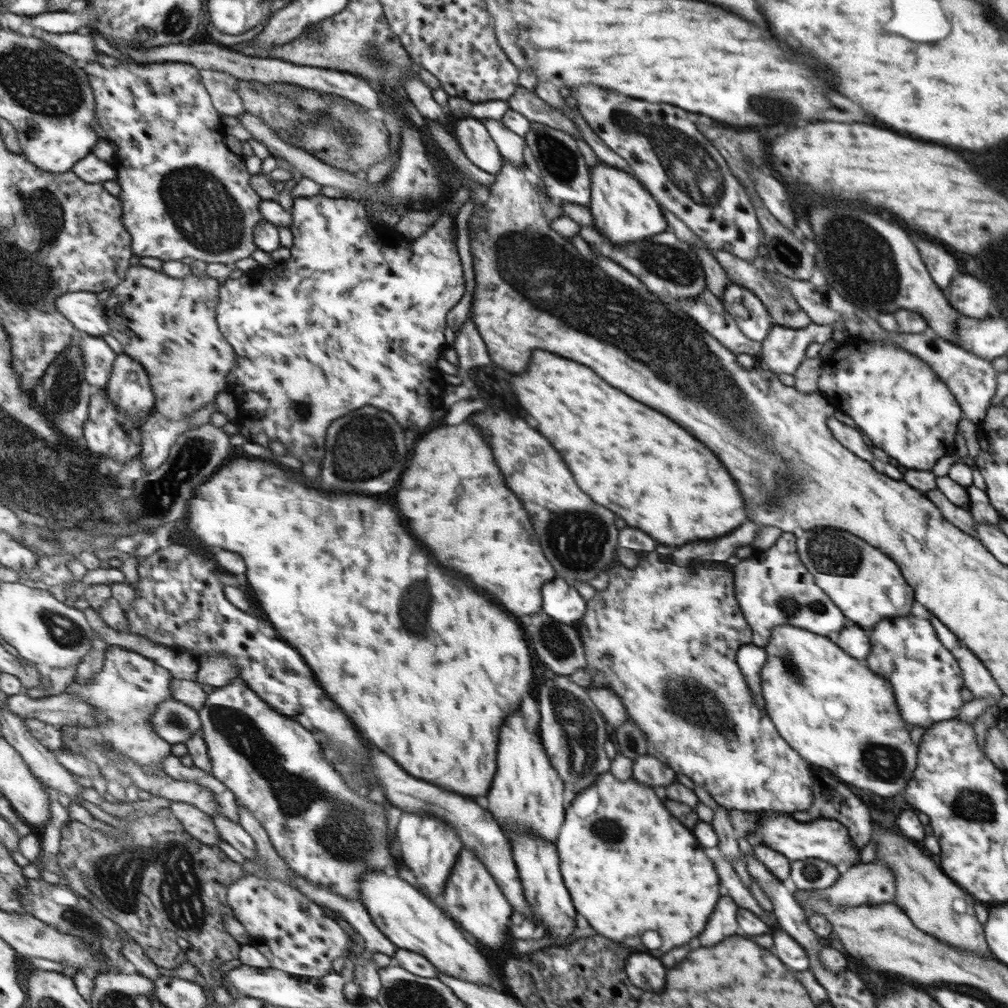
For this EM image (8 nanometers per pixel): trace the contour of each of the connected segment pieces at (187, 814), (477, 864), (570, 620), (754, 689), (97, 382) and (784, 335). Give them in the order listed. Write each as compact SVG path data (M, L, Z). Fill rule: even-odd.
M173 802L171 808L197 841L204 842L210 847L223 846L225 839L218 829L214 816L189 802Z
M465 846L461 852L462 862L458 862L454 878L450 878L450 890L444 891L446 908L462 924L462 928L472 934L474 940L478 939L490 948L498 948L506 942L506 924L512 908L485 863L473 855L471 850L466 850Z
M556 578L550 582L550 586L546 586L544 597L546 602L542 605L543 613L568 626L576 627L587 612L584 597L576 587L568 586L562 578Z
M753 642L740 646L737 652L737 663L741 670L740 673L744 675L752 695L756 698L758 708L762 709L765 709L765 700L762 694L760 672L762 666L766 664L766 658L768 658L766 649L756 646Z
M86 336L80 343L85 355L85 377L97 389L103 389L112 380L119 354L102 337Z
M811 322L806 329L793 330L780 325L773 325L770 333L761 343L760 361L767 365L774 374L796 373L805 360L805 353L810 343L825 345L832 339L831 324Z

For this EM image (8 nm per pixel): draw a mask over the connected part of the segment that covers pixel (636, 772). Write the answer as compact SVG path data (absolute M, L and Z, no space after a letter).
M650 754L638 756L633 761L631 778L638 780L638 782L644 780L646 786L668 786L670 782L678 780L676 772L672 772L671 767L656 760L656 757Z

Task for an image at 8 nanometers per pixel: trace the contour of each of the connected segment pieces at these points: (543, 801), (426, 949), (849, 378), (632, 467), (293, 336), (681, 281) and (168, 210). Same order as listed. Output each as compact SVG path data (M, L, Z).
M514 710L502 726L502 754L498 754L498 778L494 778L494 790L490 790L488 810L502 828L513 832L532 832L554 843L558 830L565 823L564 787L565 783L549 757L541 736L534 730L528 730L522 710Z
M382 869L365 872L365 877L361 878L360 884L361 903L368 910L372 922L378 926L378 930L396 946L396 949L424 956L436 969L454 976L454 978L491 986L488 976L492 976L492 970L490 970L486 958L468 940L464 940L464 936L456 928L456 924L452 920L448 920L416 888L412 888L408 882L404 882L398 876L382 872Z
M855 338L849 343L838 344L832 356L823 360L821 368L820 392L831 399L836 410L848 414L856 422L856 426L866 432L876 448L882 448L890 458L896 458L898 464L914 470L932 471L932 466L950 448L954 448L954 434L962 416L960 406L949 386L918 356L888 342L882 344Z
M538 350L538 354L534 354L534 366L530 366L528 372L518 374L518 376L510 376L510 382L518 394L520 404L526 408L526 412L538 422L538 430L542 430L542 434L546 434L546 438L550 438L550 442L554 442L554 446L558 446L558 450L562 450L562 454L566 454L566 462L570 462L570 468L574 470L574 478L576 482L582 482L582 490L586 490L586 494L590 494L590 498L594 498L594 502L598 502L600 506L606 506L608 510L614 510L618 516L622 516L628 526L640 528L642 532L650 534L656 542L660 544L670 544L670 546L682 546L688 542L696 542L696 540L714 540L714 538L722 538L726 534L730 534L732 530L736 530L740 524L744 524L748 520L746 516L746 506L744 506L744 498L740 496L738 484L732 480L732 476L728 474L728 470L724 468L724 464L710 452L710 448L706 448L700 440L696 440L692 434L688 434L684 428L680 428L676 422L672 424L670 418L666 418L664 414L648 408L646 404L640 404L638 400L626 396L624 392L620 392L614 386L608 386L598 374L594 374L594 370L590 370L588 366L582 366L578 362L570 362L566 358L560 358L556 354Z
M323 194L312 198L296 197L293 204L294 224L291 230L294 234L294 245L290 248L292 256L289 260L278 263L275 270L266 266L258 266L241 278L228 279L222 285L222 302L218 305L218 322L226 339L233 344L238 352L237 369L228 377L228 390L233 393L240 404L242 416L234 422L239 428L242 426L242 434L256 436L260 432L266 432L272 440L284 442L288 448L288 454L296 454L304 462L312 460L324 460L326 456L326 438L330 427L338 418L350 414L350 412L362 408L362 406L378 406L378 409L390 412L400 427L428 428L432 418L432 412L437 409L441 398L442 388L445 384L442 374L437 368L438 359L450 346L450 326L446 324L448 311L452 310L462 296L466 294L466 262L462 262L462 254L458 253L458 246L454 242L454 218L450 215L442 215L432 228L428 228L417 239L400 240L399 245L390 244L385 238L377 234L377 224L369 218L362 204L347 196L342 198L329 198Z
M593 225L580 226L579 234L594 247L596 253L623 266L630 274L636 276L651 293L668 294L678 301L682 298L696 298L707 289L708 282L706 282L705 269L701 265L701 259L698 258L696 251L689 243L679 239L673 232L666 231L624 246L610 242L610 238L606 238Z
M98 53L98 61L92 61L85 67L90 73L90 81L93 82L94 90L97 91L97 101L99 104L98 123L108 132L109 139L118 145L120 157L116 157L114 166L120 170L120 184L125 203L125 222L134 236L134 254L137 256L152 256L162 261L184 260L184 258L193 258L203 260L206 263L222 262L222 264L233 264L240 262L244 258L254 256L258 250L257 226L265 220L265 214L262 213L262 202L265 198L258 193L253 185L252 172L248 170L246 156L238 155L232 152L226 144L226 136L222 132L222 114L217 106L212 102L212 94L209 87L206 86L202 71L188 62L168 62L168 63L149 63L142 65L138 61L127 62L105 54Z

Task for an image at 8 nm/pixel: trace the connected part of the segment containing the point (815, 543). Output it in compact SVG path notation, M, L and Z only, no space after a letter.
M818 528L797 532L797 550L802 562L814 575L816 583L841 610L846 610L846 618L862 628L872 628L884 618L908 616L914 604L914 590L902 578L898 566L880 550L872 548L858 536L834 530Z

